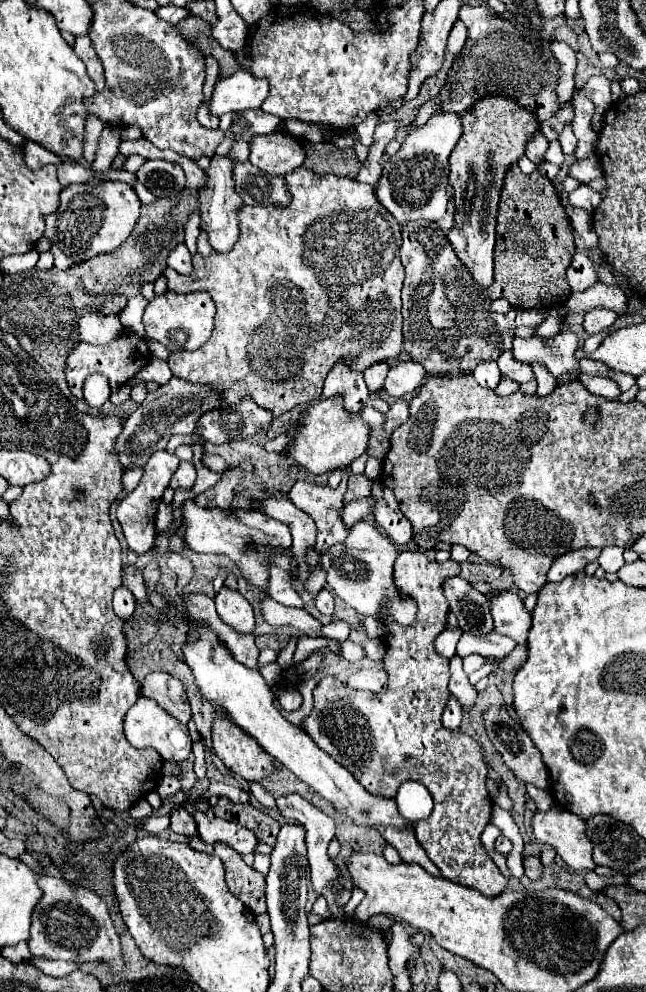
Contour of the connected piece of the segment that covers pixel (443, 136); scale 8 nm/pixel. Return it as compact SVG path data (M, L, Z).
M436 114L424 126L414 128L402 144L402 148L384 164L382 178L376 186L376 198L386 210L406 224L408 220L442 218L446 212L446 188L448 188L448 156L462 136L460 114Z

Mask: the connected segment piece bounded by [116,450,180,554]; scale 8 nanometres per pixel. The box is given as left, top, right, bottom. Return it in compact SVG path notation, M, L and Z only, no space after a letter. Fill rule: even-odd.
M166 450L154 452L154 456L150 456L150 460L146 462L140 484L132 492L128 492L126 498L122 498L122 502L118 504L116 516L122 524L122 530L124 530L124 536L126 536L130 550L134 550L136 554L146 554L154 546L154 534L156 534L154 520L156 520L158 504L160 504L160 498L162 498L162 494L170 482L170 476L176 472L178 464L180 464L180 460L176 454L170 454Z

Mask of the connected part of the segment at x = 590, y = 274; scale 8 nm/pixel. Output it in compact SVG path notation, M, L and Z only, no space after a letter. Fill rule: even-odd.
M576 252L572 256L572 264L566 270L566 276L568 276L568 284L574 292L584 292L588 286L598 282L596 266L584 252Z

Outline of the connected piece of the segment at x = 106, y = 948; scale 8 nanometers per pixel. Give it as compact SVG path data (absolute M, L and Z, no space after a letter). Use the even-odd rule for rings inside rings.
M40 876L38 886L42 890L42 898L38 900L32 912L32 928L30 928L30 952L34 958L48 960L66 960L74 964L84 962L104 962L110 972L118 976L124 970L124 958L120 948L120 938L110 920L108 906L104 900L88 888L72 888L62 878Z

